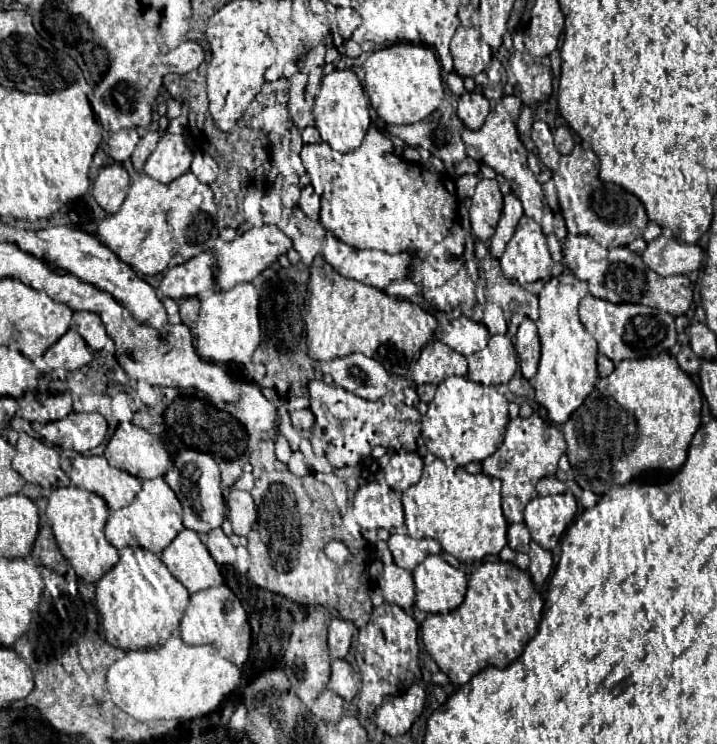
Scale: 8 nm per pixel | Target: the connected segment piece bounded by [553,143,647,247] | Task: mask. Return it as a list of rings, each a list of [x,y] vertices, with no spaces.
[[[577,143],[573,151],[561,159],[553,181],[557,185],[559,207],[569,235],[591,235],[591,239],[595,239],[595,243],[599,243],[601,247],[625,247],[635,237],[641,237],[643,229],[647,227],[647,217],[643,213],[641,203],[627,191],[623,191],[621,199],[621,187],[603,183],[597,177],[595,153],[589,147],[583,147],[581,143]]]

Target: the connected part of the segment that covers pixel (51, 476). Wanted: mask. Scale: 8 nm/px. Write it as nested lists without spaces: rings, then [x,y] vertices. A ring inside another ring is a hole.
[[[19,433],[17,453],[13,457],[13,469],[27,481],[45,489],[57,485],[57,471],[61,469],[61,457],[55,449],[47,447],[39,439]]]

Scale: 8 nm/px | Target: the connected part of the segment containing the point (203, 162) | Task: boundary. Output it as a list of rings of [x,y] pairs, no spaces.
[[[197,151],[197,153],[193,153],[191,173],[195,173],[201,183],[211,185],[215,181],[215,177],[219,175],[219,167],[217,167],[217,163],[207,153],[199,153]]]

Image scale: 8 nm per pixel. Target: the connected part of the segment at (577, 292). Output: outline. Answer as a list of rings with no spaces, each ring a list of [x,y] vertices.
[[[573,275],[551,277],[539,293],[541,315],[537,321],[537,331],[541,339],[541,361],[539,371],[533,377],[535,401],[545,407],[547,417],[555,425],[563,425],[569,415],[585,401],[585,397],[595,389],[599,379],[597,375],[597,343],[591,333],[579,323],[577,307],[579,301],[587,295],[587,285]]]

